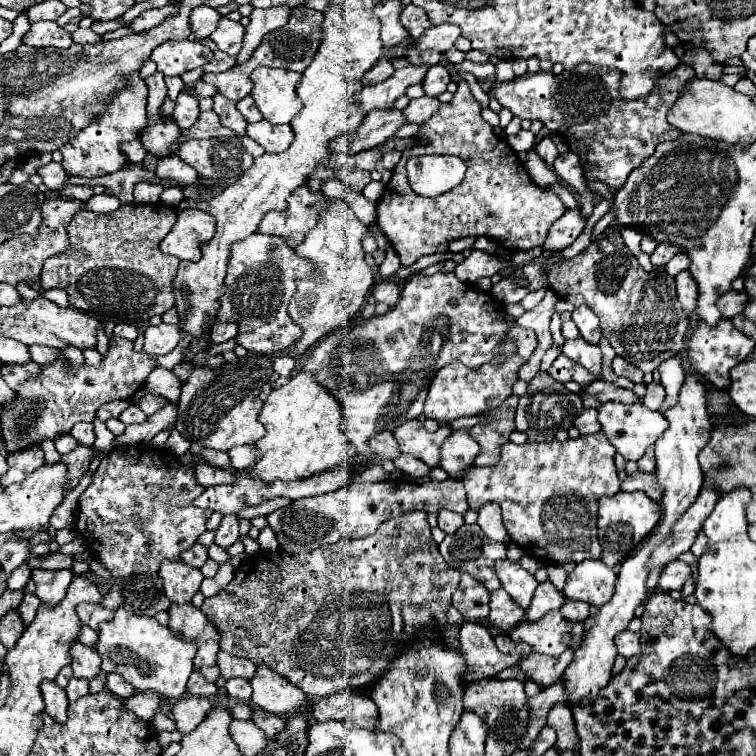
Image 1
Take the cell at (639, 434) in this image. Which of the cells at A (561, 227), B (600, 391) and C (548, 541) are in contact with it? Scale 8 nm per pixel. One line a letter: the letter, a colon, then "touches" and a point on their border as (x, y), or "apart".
A: apart
B: touches (623, 402)
C: touches (608, 440)

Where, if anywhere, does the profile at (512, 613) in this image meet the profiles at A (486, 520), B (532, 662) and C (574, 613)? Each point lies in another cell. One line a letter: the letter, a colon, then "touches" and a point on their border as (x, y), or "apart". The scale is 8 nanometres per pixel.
A: apart
B: apart
C: apart

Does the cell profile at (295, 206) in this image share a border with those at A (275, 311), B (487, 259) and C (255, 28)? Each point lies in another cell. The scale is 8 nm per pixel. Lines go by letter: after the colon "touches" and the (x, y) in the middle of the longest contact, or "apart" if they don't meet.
A: touches (279, 236)
B: apart
C: apart

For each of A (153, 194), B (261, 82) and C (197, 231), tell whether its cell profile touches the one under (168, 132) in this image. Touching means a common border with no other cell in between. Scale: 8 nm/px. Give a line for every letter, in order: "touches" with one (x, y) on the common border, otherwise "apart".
A: apart
B: apart
C: apart

